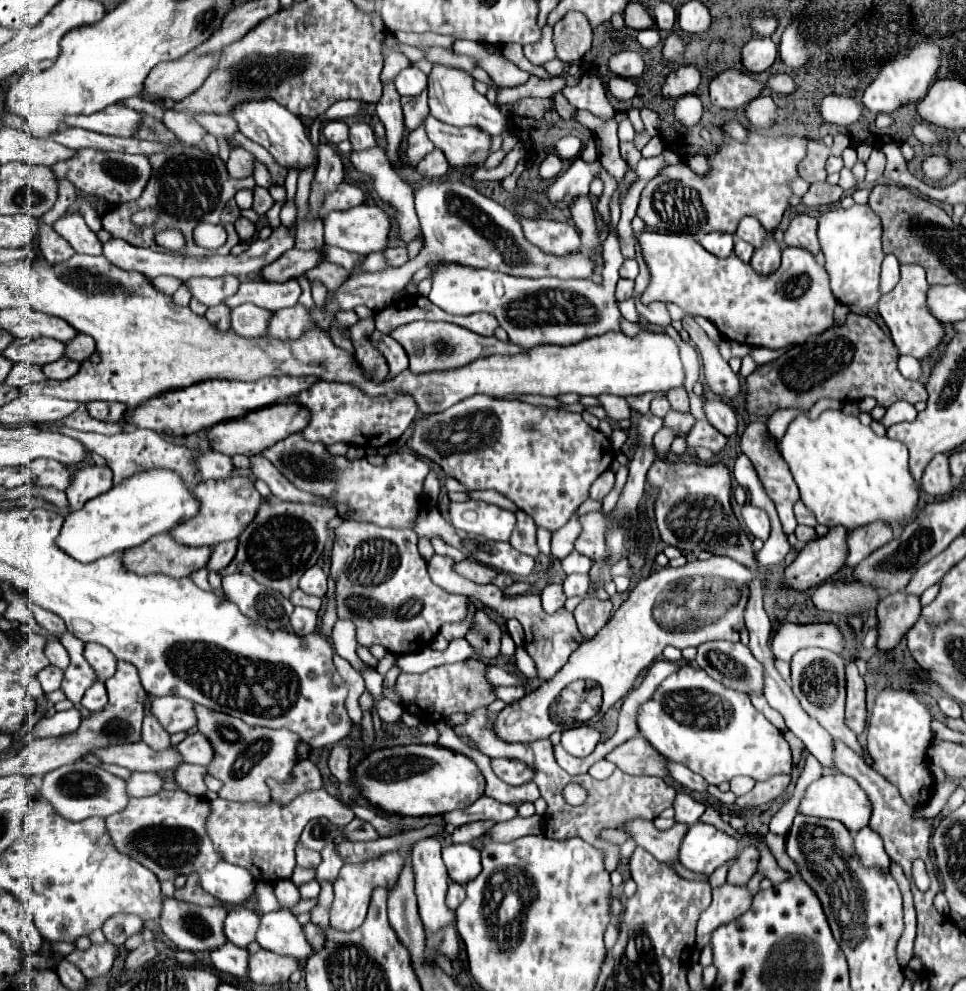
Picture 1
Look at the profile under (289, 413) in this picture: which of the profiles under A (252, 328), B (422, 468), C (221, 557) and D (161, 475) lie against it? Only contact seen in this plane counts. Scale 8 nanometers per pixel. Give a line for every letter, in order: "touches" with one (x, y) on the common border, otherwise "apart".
A: apart
B: touches (280, 440)
C: apart
D: apart

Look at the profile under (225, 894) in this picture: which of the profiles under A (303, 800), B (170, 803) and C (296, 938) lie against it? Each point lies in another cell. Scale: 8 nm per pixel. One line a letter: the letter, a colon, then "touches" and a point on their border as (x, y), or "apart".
A: touches (242, 867)
B: touches (207, 866)
C: apart

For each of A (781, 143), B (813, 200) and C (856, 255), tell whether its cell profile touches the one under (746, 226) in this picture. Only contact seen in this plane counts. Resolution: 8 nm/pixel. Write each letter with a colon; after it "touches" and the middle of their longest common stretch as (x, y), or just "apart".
A: touches (751, 216)
B: apart
C: apart

